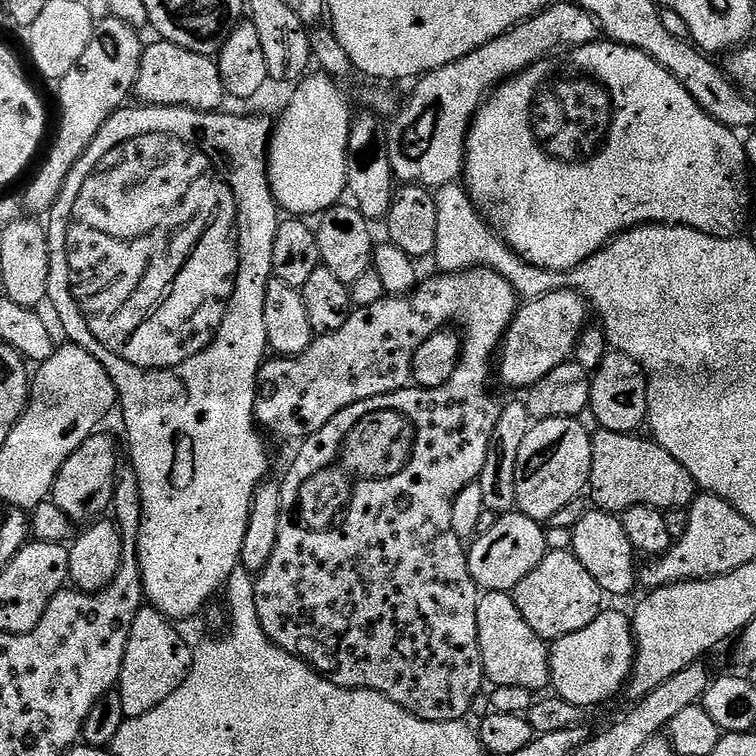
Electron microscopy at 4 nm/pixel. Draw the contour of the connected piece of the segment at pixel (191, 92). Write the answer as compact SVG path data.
M157 39L142 54L134 96L141 105L157 104L163 108L193 108L199 112L215 112L225 107L226 93L219 63L211 56L186 50L168 40Z

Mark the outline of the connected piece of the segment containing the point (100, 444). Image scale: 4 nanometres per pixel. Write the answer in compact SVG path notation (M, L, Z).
M93 434L86 438L86 442L82 442L82 446L78 446L78 450L70 454L70 458L66 458L52 487L52 503L73 522L88 522L93 518L103 517L112 506L112 489L116 487L118 475L116 444L110 437L100 435Z

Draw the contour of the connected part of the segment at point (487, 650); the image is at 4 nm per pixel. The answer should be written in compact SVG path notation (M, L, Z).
M484 592L481 595L478 602L478 642L489 685L497 688L524 687L533 694L539 693L539 688L549 687L552 678L549 645L530 630L530 622L522 618L515 595L506 592Z

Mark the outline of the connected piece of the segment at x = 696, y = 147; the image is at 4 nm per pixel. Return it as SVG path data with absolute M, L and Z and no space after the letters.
M604 38L595 44L584 44L580 48L567 49L563 54L552 54L537 60L517 76L505 80L485 99L472 118L464 143L462 183L484 219L523 260L551 272L569 272L571 268L586 262L586 258L590 258L599 248L605 248L620 233L649 224L681 224L702 234L727 240L731 236L740 236L748 220L750 165L745 141L736 136L739 135L733 129L710 118L710 114L706 114L706 110L702 110L702 106L690 98L690 90L686 90L682 82L670 74L670 70L654 62L654 58L637 48L614 44Z

